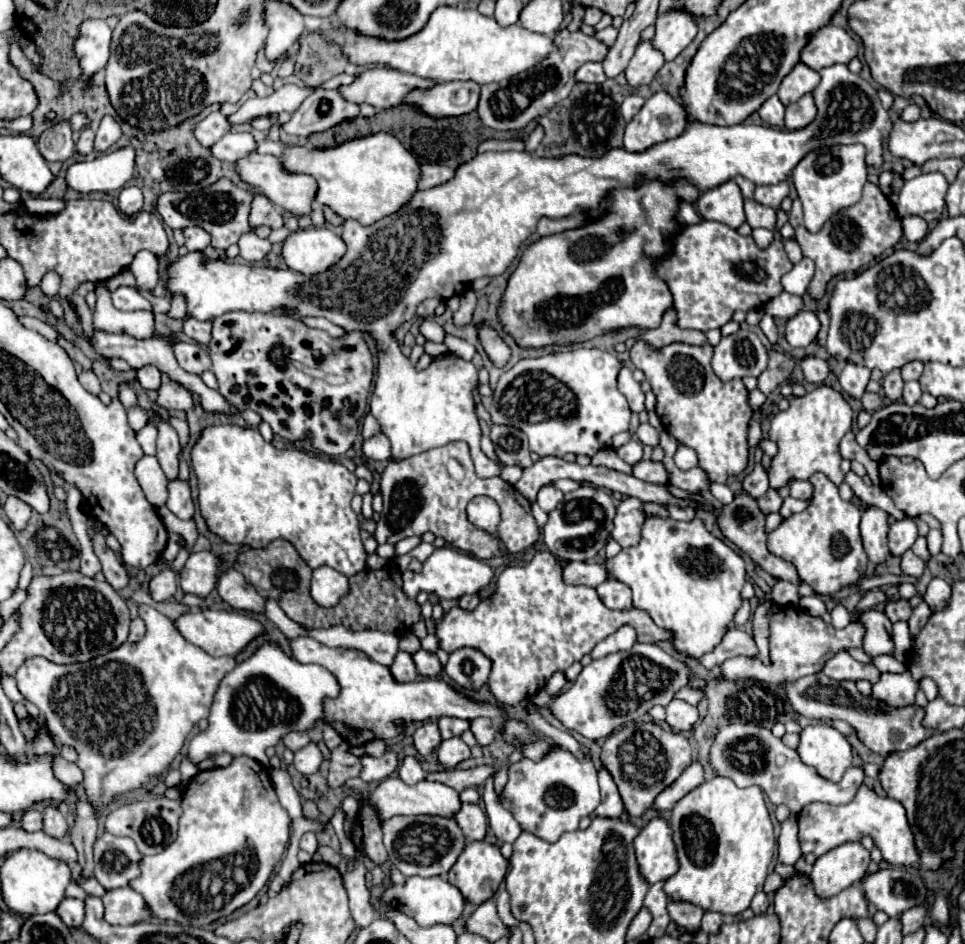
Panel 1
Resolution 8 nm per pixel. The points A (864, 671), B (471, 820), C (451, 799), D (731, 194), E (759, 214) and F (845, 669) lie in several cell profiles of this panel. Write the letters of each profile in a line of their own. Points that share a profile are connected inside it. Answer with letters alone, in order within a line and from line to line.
A F
B
C
D
E

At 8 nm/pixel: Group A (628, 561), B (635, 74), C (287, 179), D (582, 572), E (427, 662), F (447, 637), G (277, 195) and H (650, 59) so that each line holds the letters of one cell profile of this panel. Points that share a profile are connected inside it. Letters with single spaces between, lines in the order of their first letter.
A
B H
C G
D
E
F

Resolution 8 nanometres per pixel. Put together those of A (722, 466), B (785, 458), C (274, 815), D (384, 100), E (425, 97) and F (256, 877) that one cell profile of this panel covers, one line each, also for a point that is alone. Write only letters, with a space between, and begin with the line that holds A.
A
B
C F
D
E

